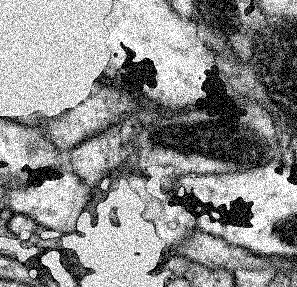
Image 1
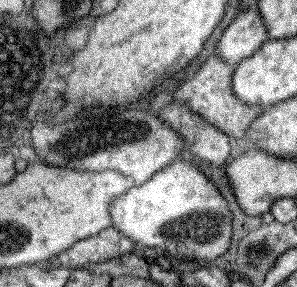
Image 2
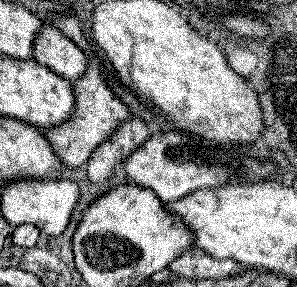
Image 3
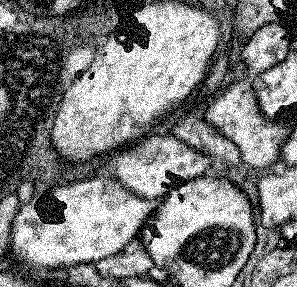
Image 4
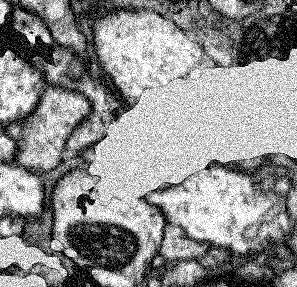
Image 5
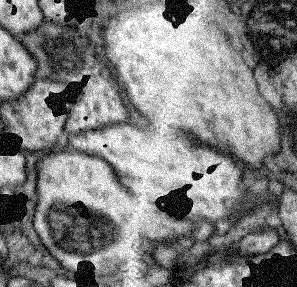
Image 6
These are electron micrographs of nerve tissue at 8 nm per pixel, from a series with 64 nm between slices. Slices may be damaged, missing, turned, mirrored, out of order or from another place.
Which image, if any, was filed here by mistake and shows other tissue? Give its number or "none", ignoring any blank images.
none

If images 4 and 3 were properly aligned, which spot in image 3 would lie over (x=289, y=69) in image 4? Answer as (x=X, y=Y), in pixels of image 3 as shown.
(x=28, y=68)

